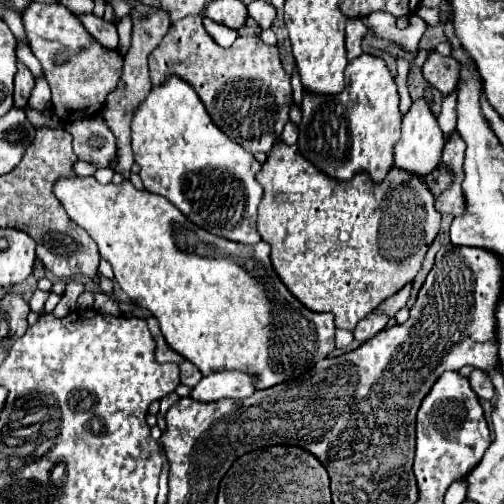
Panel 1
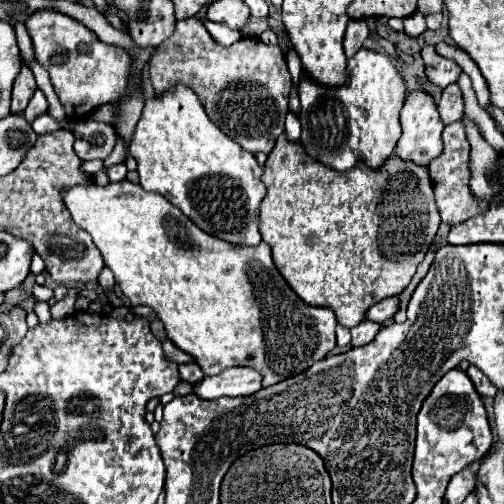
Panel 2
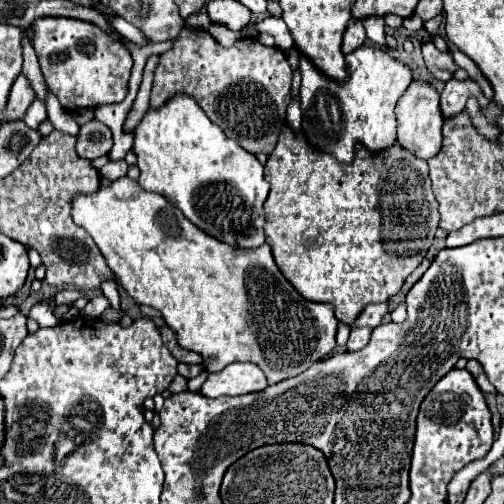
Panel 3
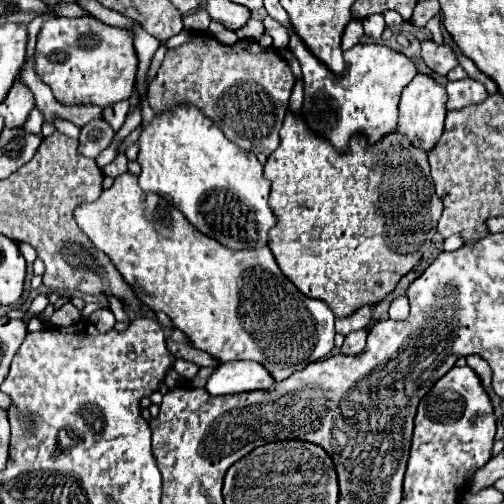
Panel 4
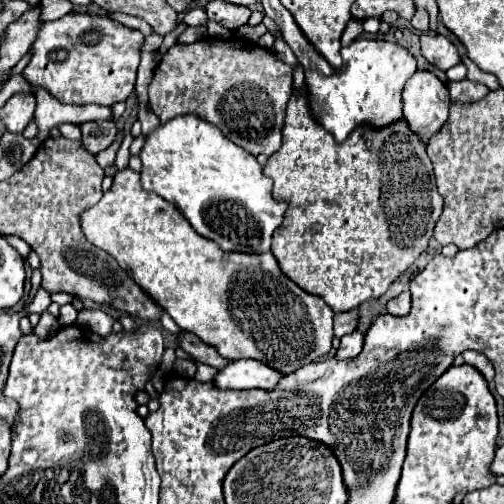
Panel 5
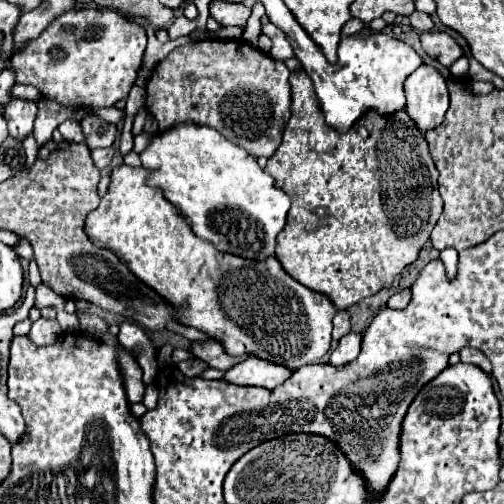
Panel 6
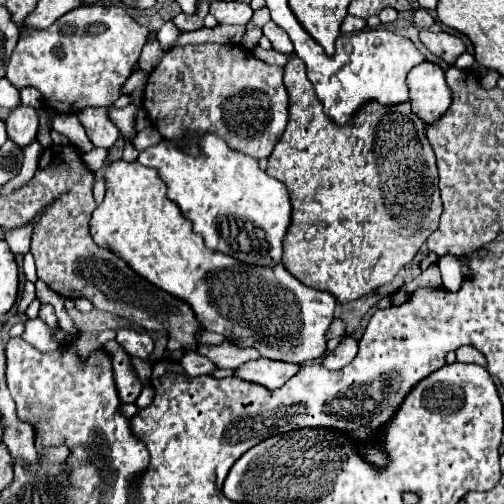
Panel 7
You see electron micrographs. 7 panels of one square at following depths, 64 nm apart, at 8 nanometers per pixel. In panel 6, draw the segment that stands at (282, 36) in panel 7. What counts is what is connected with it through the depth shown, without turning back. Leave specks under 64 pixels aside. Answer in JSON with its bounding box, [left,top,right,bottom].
[261,22,292,60]

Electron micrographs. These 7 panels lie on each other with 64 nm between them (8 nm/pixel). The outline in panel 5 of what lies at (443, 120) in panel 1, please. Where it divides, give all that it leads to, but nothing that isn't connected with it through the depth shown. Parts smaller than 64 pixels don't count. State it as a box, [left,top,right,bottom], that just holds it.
[448,80,490,102]

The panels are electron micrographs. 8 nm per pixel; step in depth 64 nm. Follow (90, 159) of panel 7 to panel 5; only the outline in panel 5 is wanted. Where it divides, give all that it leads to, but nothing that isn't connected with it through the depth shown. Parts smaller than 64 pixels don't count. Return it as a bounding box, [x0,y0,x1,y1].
[96,132,122,168]

